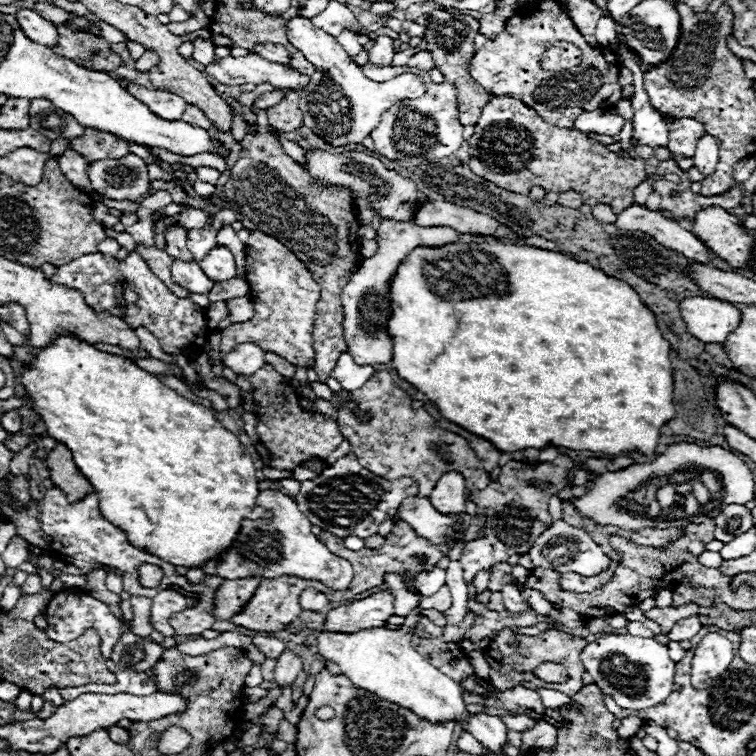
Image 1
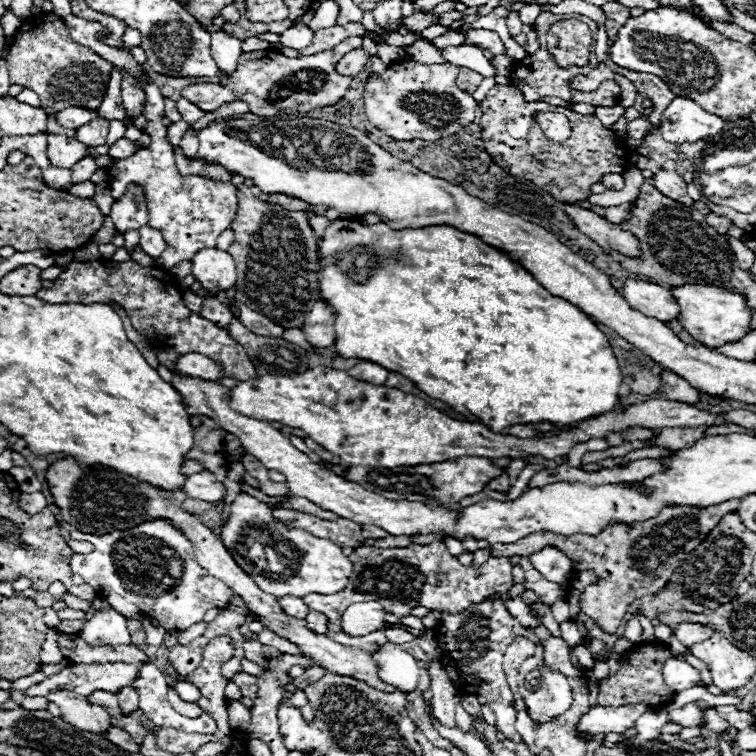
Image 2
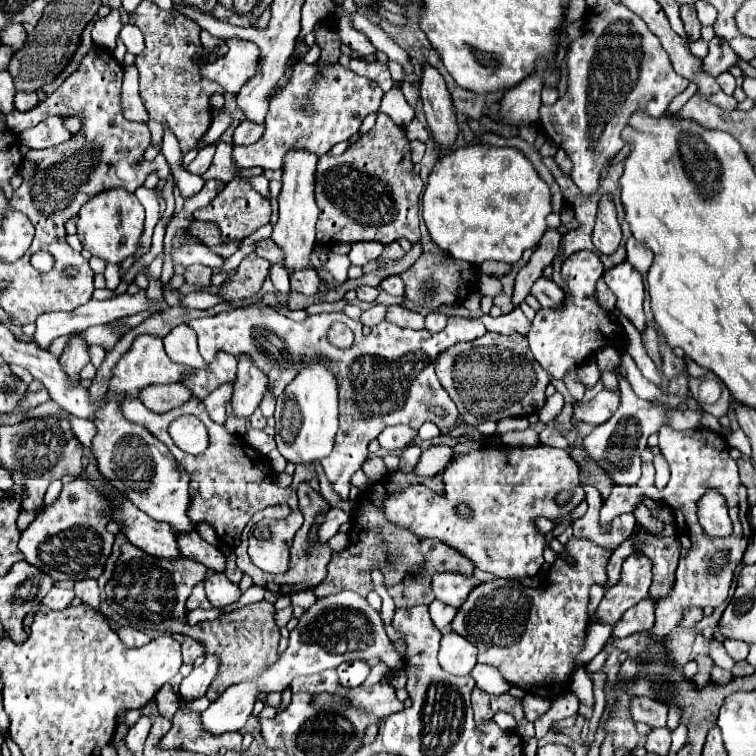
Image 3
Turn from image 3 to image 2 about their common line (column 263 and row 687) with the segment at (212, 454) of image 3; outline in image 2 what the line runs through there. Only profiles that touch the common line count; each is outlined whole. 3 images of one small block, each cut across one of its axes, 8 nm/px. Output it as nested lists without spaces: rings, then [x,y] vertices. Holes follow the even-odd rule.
[[[488,598],[478,606],[470,606],[462,614],[442,614],[442,622],[436,628],[436,634],[440,646],[440,662],[444,664],[456,690],[460,694],[478,698],[480,704],[488,704],[496,716],[496,730],[516,744],[524,742],[514,728],[516,722],[514,698],[506,682],[502,658],[504,658],[504,650],[508,648],[508,644],[514,642],[514,638],[526,636],[530,640],[538,640],[536,634],[528,628],[522,628],[508,614],[508,610],[498,598]]]

